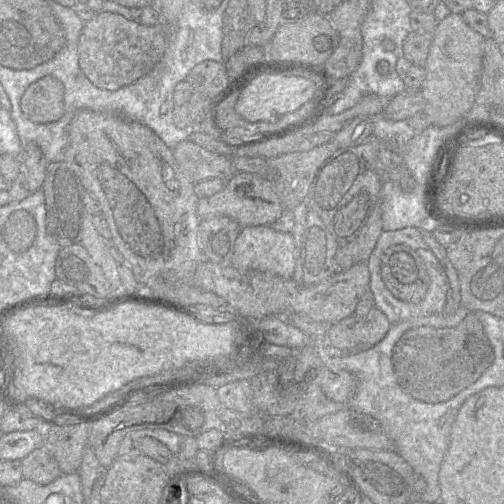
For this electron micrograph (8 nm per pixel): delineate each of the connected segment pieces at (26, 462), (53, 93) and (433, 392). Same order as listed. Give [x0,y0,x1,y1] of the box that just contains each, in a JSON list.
[[21,444,61,485],[20,76,64,124],[372,312,494,403]]

